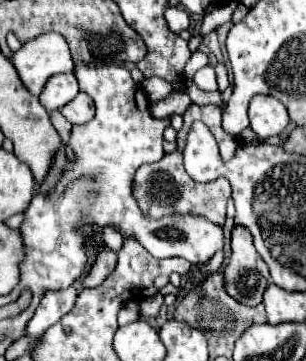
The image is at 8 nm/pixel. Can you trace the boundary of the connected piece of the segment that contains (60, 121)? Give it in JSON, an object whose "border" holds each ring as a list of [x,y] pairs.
{"border":[[[53,111],[53,117],[51,117],[51,123],[55,125],[55,129],[59,131],[63,143],[67,143],[69,139],[69,131],[71,131],[71,123],[67,123],[67,119],[59,113],[59,111]]]}

